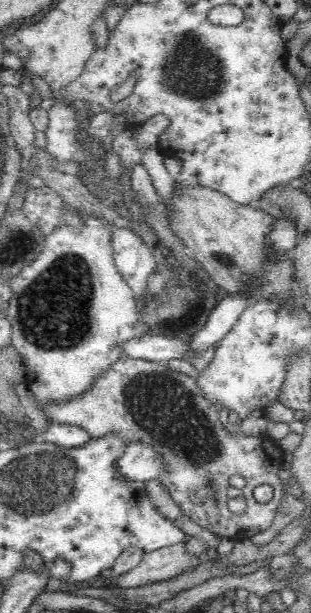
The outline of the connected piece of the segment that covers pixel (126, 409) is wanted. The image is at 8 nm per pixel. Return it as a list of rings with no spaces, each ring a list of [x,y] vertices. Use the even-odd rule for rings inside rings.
[[[122,357],[102,377],[98,377],[98,381],[94,381],[88,393],[66,399],[62,403],[47,403],[44,407],[38,404],[37,406],[49,421],[74,425],[84,429],[91,437],[100,439],[113,433],[113,435],[121,435],[128,444],[140,441],[145,445],[154,446],[156,452],[160,452],[164,460],[164,471],[158,477],[160,483],[165,485],[166,490],[170,492],[170,496],[185,515],[198,523],[200,527],[220,537],[226,535],[235,540],[249,540],[256,533],[268,529],[291,484],[291,482],[284,484],[278,478],[277,473],[281,469],[285,456],[283,449],[278,446],[278,441],[264,434],[259,437],[246,436],[240,431],[232,436],[220,422],[216,406],[212,406],[204,398],[202,390],[196,386],[196,378],[172,371],[165,363]],[[232,475],[241,475],[247,483],[244,488],[247,512],[239,515],[232,513],[228,508],[228,487],[230,487]],[[209,479],[213,479],[211,486],[208,484]],[[264,483],[274,488],[274,497],[269,503],[262,505],[254,499],[253,490]]]

